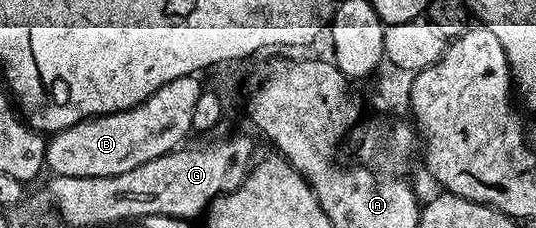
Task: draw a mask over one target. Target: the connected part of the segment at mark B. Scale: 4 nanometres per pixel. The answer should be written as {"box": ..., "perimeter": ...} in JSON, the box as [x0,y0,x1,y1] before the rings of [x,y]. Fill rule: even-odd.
{"box":[46,75,204,177],"perimeter":[[[194,75],[172,79],[172,83],[160,87],[160,91],[156,91],[136,107],[119,113],[89,117],[87,121],[53,134],[46,143],[46,169],[55,177],[115,177],[124,175],[124,171],[132,171],[132,167],[140,167],[160,155],[173,153],[183,144],[182,136],[192,130],[192,111],[204,92],[204,85],[198,80]]]}

